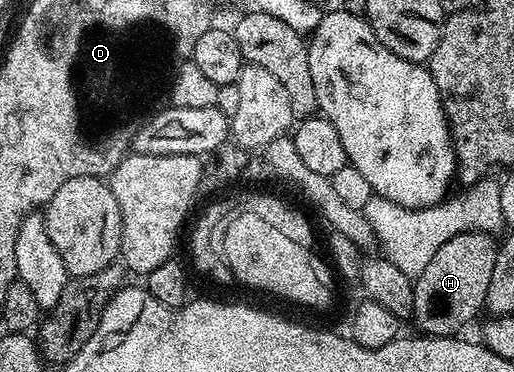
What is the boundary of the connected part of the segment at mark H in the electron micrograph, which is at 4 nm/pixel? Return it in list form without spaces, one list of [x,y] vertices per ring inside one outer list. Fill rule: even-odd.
[[[466,232],[449,238],[437,254],[433,254],[429,266],[414,277],[415,312],[413,324],[424,337],[453,336],[480,311],[484,311],[489,294],[489,278],[493,278],[493,262],[497,240],[489,232]]]

